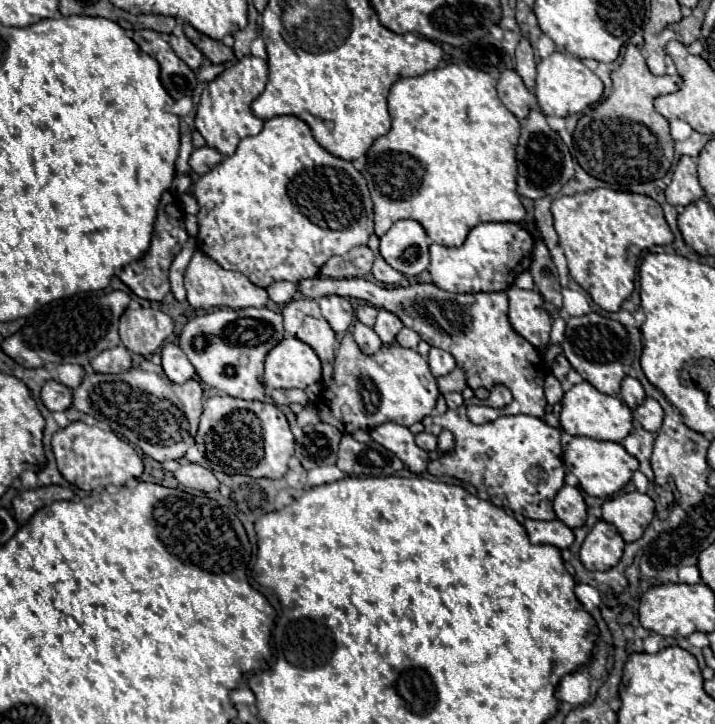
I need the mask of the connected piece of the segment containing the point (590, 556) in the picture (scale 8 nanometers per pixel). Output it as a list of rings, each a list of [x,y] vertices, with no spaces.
[[[598,521],[580,547],[580,561],[586,569],[606,571],[620,561],[624,545],[626,543],[624,539],[620,539],[616,527]]]

